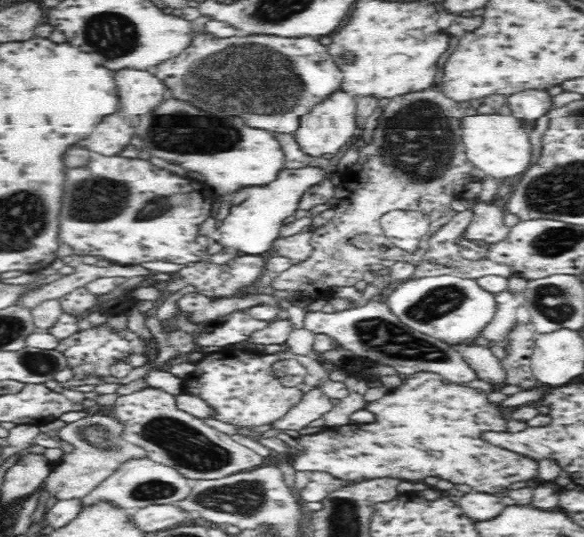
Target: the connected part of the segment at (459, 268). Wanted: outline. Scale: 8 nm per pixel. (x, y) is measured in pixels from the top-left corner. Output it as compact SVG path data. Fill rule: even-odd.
M472 209L465 210L452 216L437 232L431 234L431 238L427 240L429 248L423 254L423 260L415 265L415 272L411 276L411 280L420 280L421 278L428 278L429 276L441 276L441 274L453 274L458 278L469 278L478 280L479 278L488 276L499 276L510 278L513 276L511 269L501 266L494 261L487 259L466 260L460 256L460 249L457 247L456 241L460 240L465 235L465 230L469 228L472 220Z

